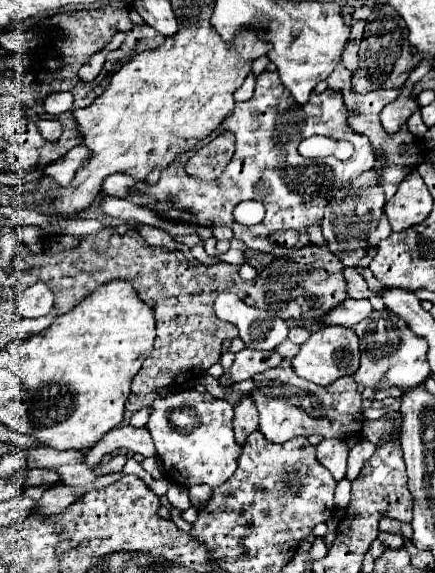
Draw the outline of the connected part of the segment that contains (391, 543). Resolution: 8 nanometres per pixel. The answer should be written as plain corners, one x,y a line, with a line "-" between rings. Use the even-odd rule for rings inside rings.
380,532
380,534
378,534
378,540
380,540
382,546
386,546
386,548
402,548
404,546
403,537
390,534
390,532

